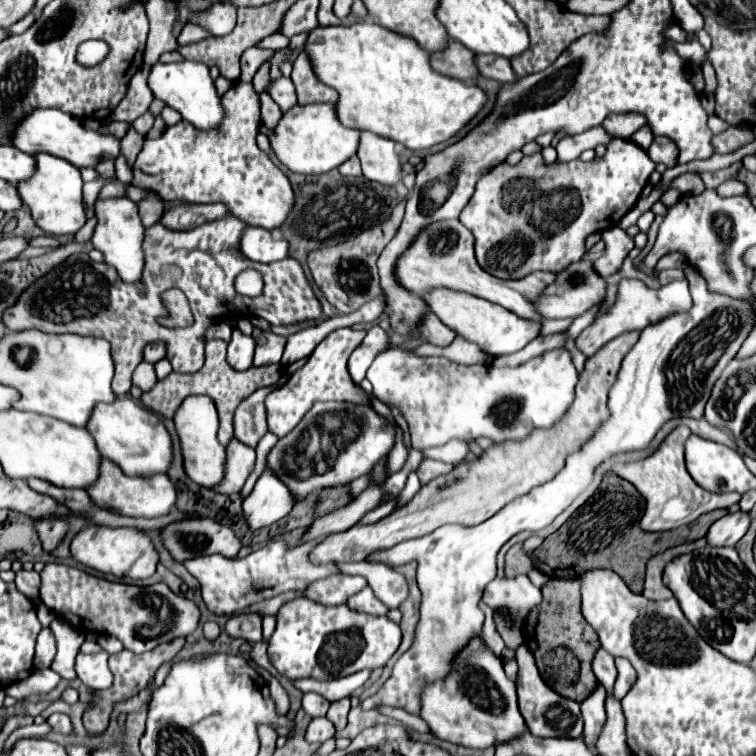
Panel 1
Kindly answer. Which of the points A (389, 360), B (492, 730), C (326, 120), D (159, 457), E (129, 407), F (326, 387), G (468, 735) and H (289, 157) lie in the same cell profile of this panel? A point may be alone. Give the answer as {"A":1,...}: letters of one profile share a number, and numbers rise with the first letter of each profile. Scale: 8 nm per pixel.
{"A":1,"B":2,"C":3,"D":4,"E":4,"F":5,"G":2,"H":3}

